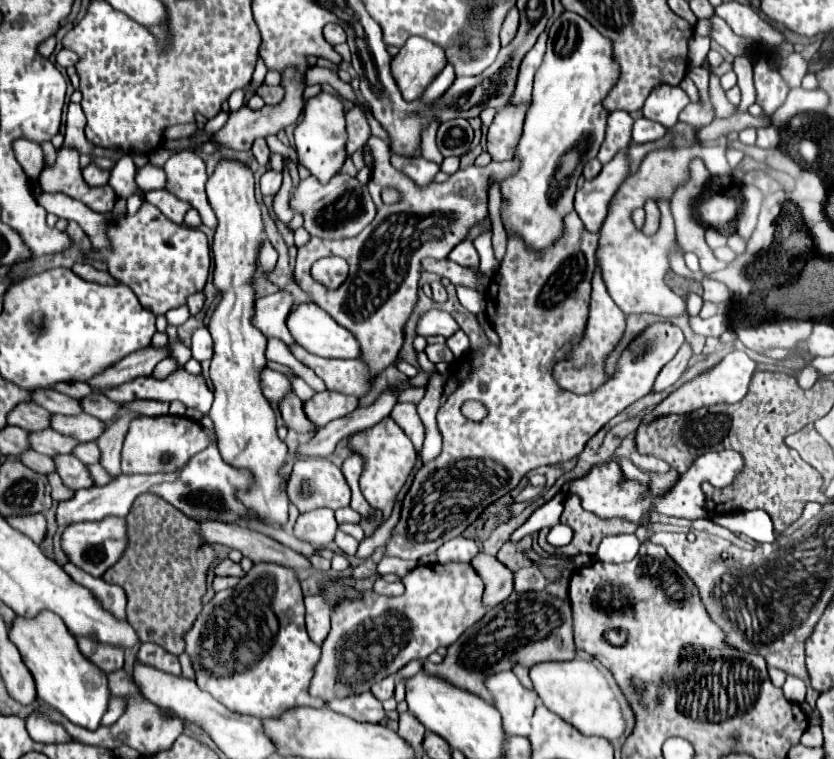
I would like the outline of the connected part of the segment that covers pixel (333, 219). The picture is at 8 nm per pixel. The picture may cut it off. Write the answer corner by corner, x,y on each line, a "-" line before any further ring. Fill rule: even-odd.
336,173
326,185
320,183
316,177
308,177
300,181
298,189
290,197
290,207
294,213
304,215
304,227
308,229
308,233
322,239
354,237
376,215
376,207
372,203
370,193
366,191
366,185
346,173

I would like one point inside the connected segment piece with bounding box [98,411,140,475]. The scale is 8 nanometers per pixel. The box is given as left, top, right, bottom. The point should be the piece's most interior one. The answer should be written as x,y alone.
110,443

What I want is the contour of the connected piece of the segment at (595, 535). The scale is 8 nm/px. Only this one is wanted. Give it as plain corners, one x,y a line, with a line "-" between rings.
568,495
564,501
564,513
560,517
563,524
574,529
574,539
566,547
552,547
546,539
548,528
538,532
538,545
556,557
574,557
578,553
596,555
598,545
608,535
622,535
622,533
636,533
640,523
632,523
628,519
596,519
590,511
580,507
578,495

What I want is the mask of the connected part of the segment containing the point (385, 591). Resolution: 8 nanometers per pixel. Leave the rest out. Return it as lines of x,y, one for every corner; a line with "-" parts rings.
378,579
374,583
374,591
380,593
380,595
400,595
400,593
404,593
404,585
402,585
400,579
394,581
394,583
386,583
384,579

